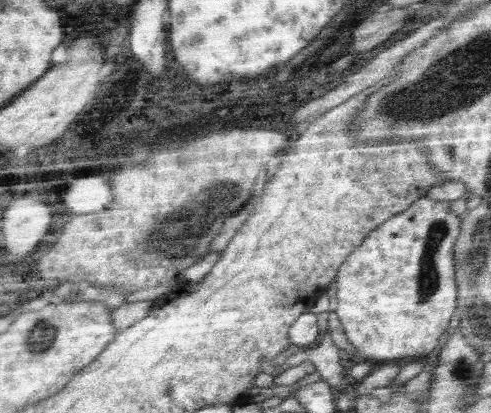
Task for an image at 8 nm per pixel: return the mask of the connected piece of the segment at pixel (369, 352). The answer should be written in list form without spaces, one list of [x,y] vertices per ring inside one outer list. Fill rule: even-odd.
[[[420,198],[374,230],[342,263],[335,279],[338,301],[335,311],[358,357],[369,361],[416,359],[431,353],[437,347],[439,336],[448,329],[451,318],[456,315],[459,295],[455,282],[453,245],[461,229],[461,217],[451,213],[449,207],[451,203],[447,201]]]

